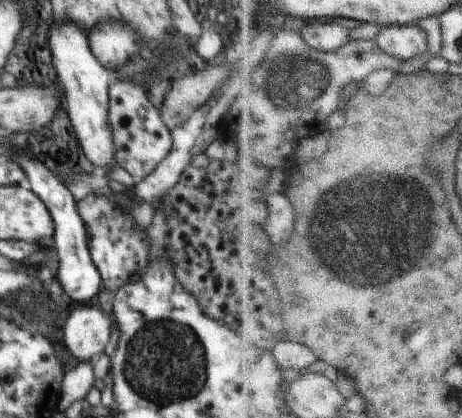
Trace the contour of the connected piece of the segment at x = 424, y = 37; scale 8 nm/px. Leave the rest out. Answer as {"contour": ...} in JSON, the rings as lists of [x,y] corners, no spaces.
{"contour":[[[418,24],[383,26],[377,40],[384,51],[404,61],[416,55],[429,54],[428,29]]]}

